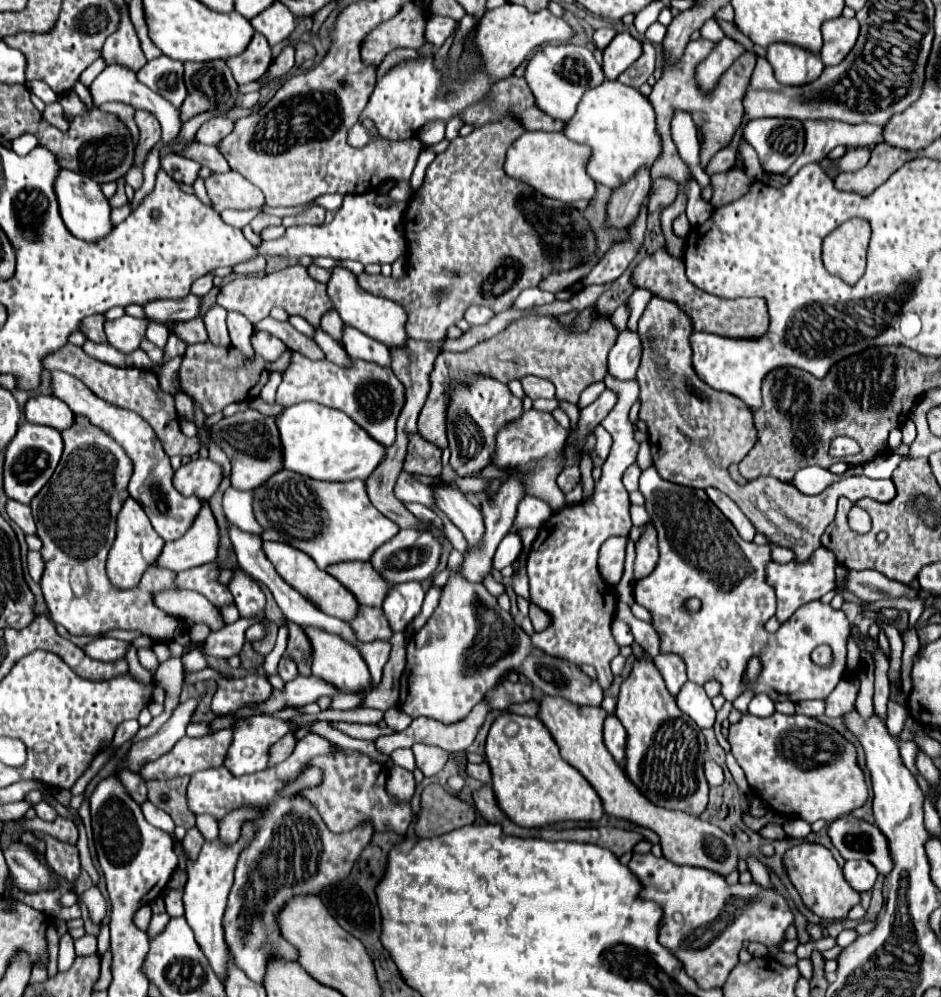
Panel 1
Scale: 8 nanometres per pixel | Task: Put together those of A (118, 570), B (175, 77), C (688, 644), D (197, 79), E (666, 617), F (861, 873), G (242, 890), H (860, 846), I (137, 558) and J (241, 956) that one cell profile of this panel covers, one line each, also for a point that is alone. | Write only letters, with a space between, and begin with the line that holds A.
A I
B
C E
D
F
G J
H

